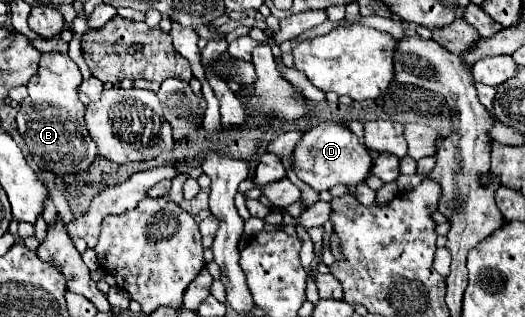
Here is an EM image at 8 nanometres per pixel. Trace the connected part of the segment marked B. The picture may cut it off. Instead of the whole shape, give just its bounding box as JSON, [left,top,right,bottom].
[17,53,97,175]

